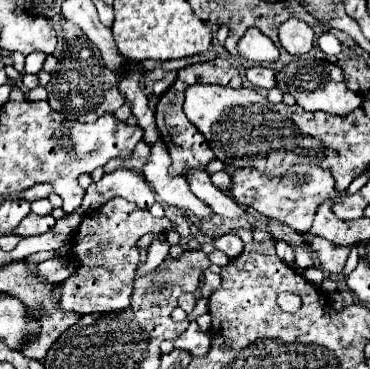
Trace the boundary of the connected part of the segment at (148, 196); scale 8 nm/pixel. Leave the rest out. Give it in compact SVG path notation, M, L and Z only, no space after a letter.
M120 168L114 174L106 174L100 182L90 184L82 202L82 212L92 212L114 196L122 196L140 208L150 208L154 204L154 192L150 190L146 178Z

